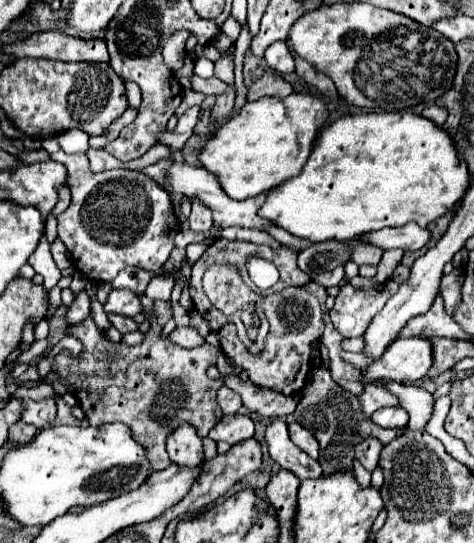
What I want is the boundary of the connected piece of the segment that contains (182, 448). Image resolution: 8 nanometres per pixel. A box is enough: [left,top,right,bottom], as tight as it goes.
[166,424,204,466]

